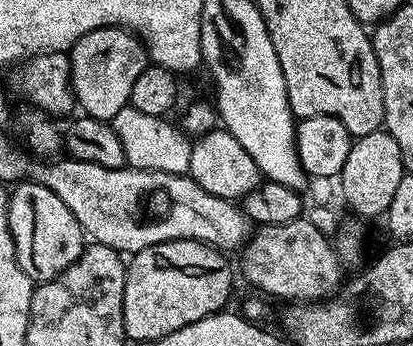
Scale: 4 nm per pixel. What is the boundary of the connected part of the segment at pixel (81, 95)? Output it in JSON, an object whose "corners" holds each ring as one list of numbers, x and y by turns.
{"corners":[[107,25,104,29,88,31,70,46,68,52,70,55,70,82,74,88,74,100,77,108,87,117,94,117,98,121,110,123,116,113,121,108,129,106,132,87,136,79,140,79,142,72,146,70,148,58,146,58,146,49,129,33,129,28,116,25]]}

